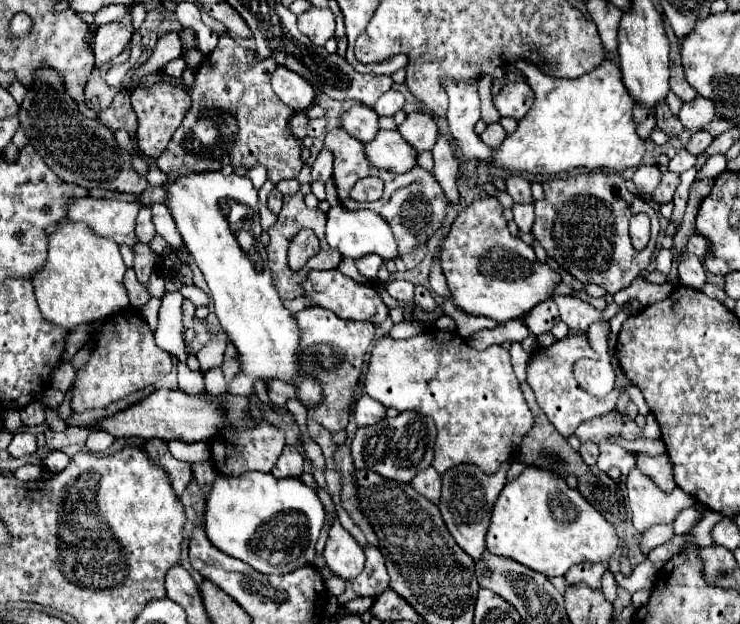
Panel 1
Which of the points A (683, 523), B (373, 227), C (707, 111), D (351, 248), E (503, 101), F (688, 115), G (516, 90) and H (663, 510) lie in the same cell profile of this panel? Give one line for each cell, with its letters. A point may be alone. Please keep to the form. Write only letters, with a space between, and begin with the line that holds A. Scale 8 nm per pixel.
A
B D
C F
E G
H

